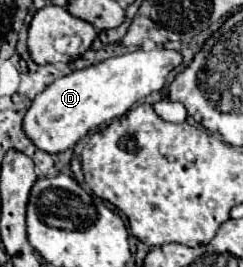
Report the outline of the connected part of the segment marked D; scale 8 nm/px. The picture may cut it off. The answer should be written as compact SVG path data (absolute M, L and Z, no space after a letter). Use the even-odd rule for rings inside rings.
M139 48L135 52L103 60L85 70L71 72L37 94L23 118L23 132L39 150L49 154L72 149L87 133L110 123L113 118L123 116L133 104L151 92L161 90L167 74L179 66L181 60L183 58L177 50L153 48L145 52Z

